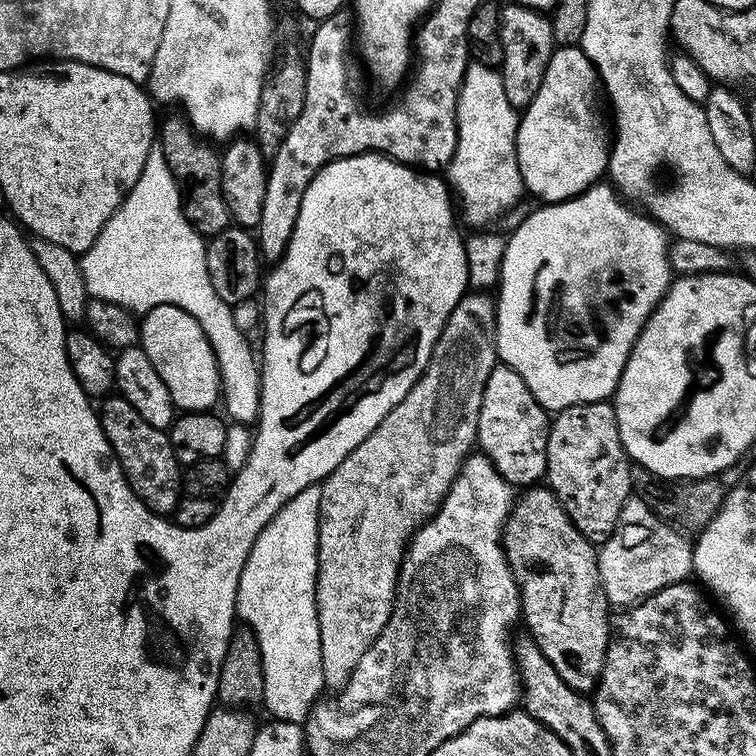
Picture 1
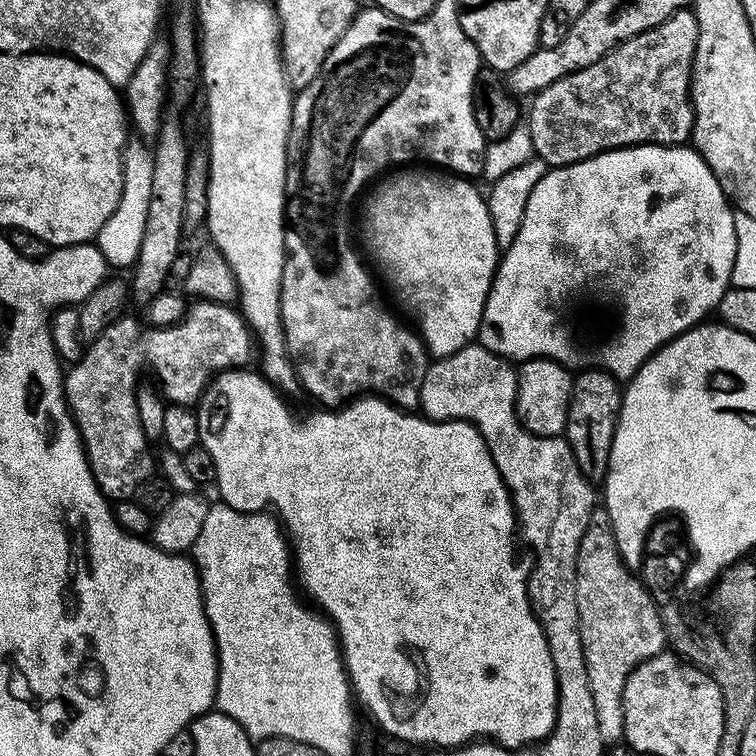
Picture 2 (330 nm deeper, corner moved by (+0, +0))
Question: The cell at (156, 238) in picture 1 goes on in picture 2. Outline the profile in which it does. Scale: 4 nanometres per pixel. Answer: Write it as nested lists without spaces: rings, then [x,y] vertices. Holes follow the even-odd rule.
[[[132,138],[125,143],[124,157],[122,158],[122,182],[124,183],[122,198],[118,202],[114,214],[110,214],[110,218],[106,218],[106,226],[102,226],[102,230],[98,230],[94,241],[96,247],[102,250],[108,265],[113,269],[125,268],[128,270],[133,267],[142,246],[142,234],[146,234],[146,210],[150,210],[150,185],[154,183],[154,162],[152,161],[153,149],[149,145],[147,148],[143,143],[147,144],[140,138]]]

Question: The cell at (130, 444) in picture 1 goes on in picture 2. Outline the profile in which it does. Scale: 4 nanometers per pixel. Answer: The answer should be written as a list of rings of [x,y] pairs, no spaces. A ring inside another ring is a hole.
[[[201,300],[193,303],[183,319],[174,326],[145,327],[136,320],[115,320],[85,347],[84,355],[69,367],[72,369],[67,369],[64,377],[64,401],[68,403],[76,428],[80,431],[80,440],[84,443],[84,453],[88,456],[94,482],[100,487],[100,493],[112,502],[133,499],[138,486],[154,472],[154,456],[148,453],[150,445],[144,437],[136,405],[136,390],[143,364],[154,371],[161,384],[168,389],[166,398],[169,403],[192,406],[199,401],[201,393],[214,376],[234,368],[244,368],[247,360],[254,356],[252,330],[232,304]]]

